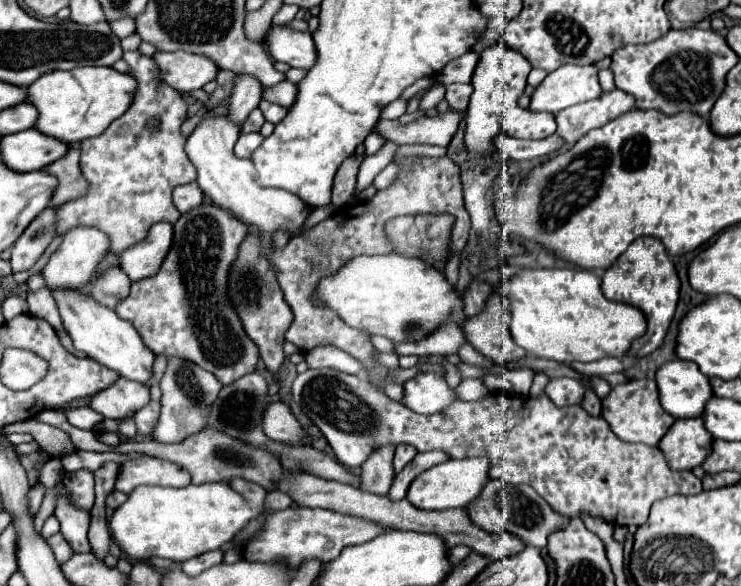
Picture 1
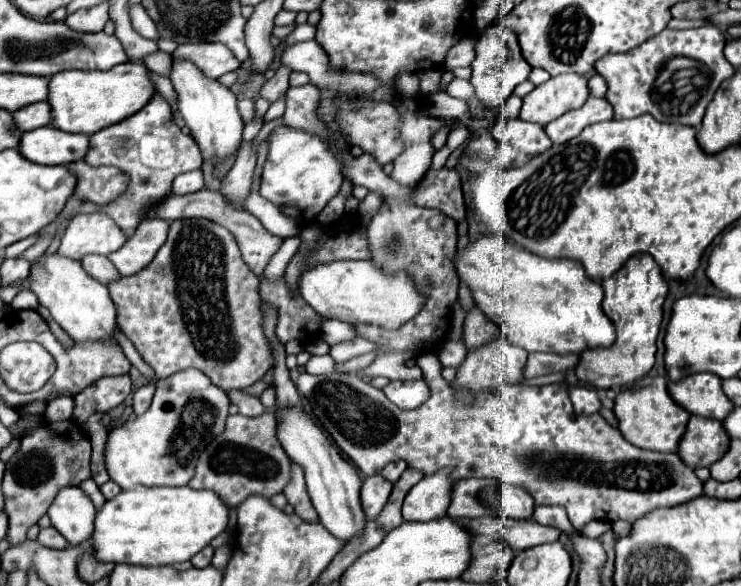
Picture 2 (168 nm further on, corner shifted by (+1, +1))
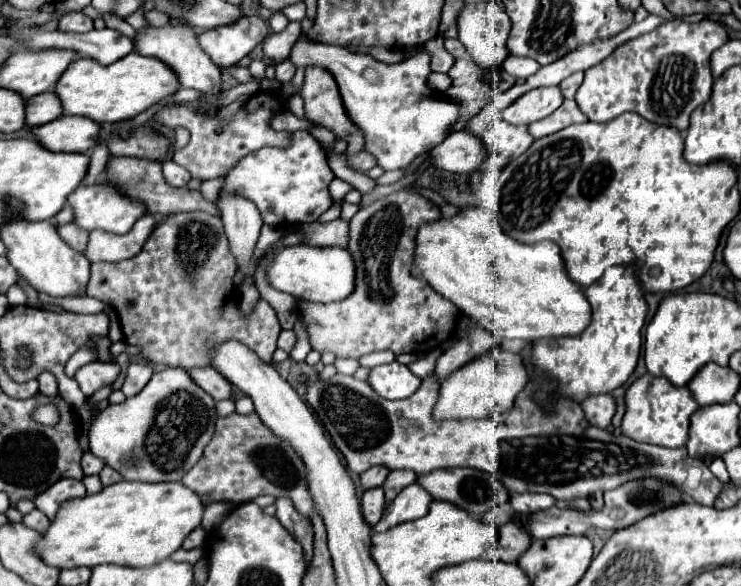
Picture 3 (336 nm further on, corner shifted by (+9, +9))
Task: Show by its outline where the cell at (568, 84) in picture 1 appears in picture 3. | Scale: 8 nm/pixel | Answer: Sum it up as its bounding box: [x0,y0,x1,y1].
[502,87,564,125]

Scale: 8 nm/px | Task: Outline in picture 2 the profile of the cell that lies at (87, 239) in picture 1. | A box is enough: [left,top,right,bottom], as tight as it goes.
[58,213,126,261]

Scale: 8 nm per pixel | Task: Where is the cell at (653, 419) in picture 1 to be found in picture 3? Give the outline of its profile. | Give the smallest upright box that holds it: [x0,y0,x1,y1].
[622,375,698,447]

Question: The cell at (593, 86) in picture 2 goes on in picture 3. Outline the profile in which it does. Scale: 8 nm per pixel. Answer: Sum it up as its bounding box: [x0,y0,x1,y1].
[560,71,584,99]

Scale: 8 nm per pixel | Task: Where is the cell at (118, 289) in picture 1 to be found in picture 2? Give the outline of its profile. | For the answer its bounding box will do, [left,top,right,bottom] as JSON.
[82,255,118,285]

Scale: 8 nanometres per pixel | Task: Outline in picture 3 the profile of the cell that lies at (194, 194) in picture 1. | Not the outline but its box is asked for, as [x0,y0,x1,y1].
[162,159,192,187]

